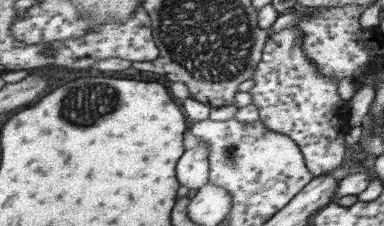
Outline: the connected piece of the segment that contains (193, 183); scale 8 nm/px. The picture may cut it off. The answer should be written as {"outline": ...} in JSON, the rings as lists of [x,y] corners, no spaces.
{"outline":[[[204,141],[188,147],[186,154],[180,159],[180,164],[177,164],[177,177],[182,186],[198,191],[209,182],[209,149],[208,143]]]}

